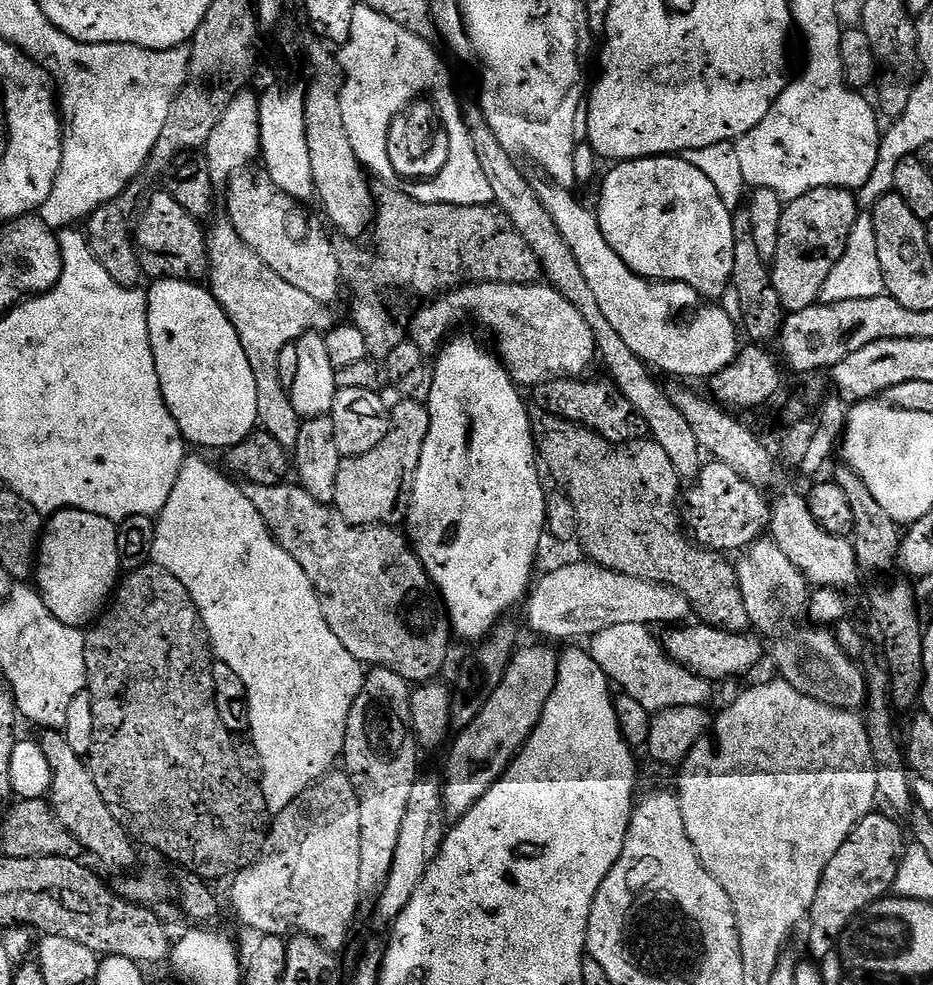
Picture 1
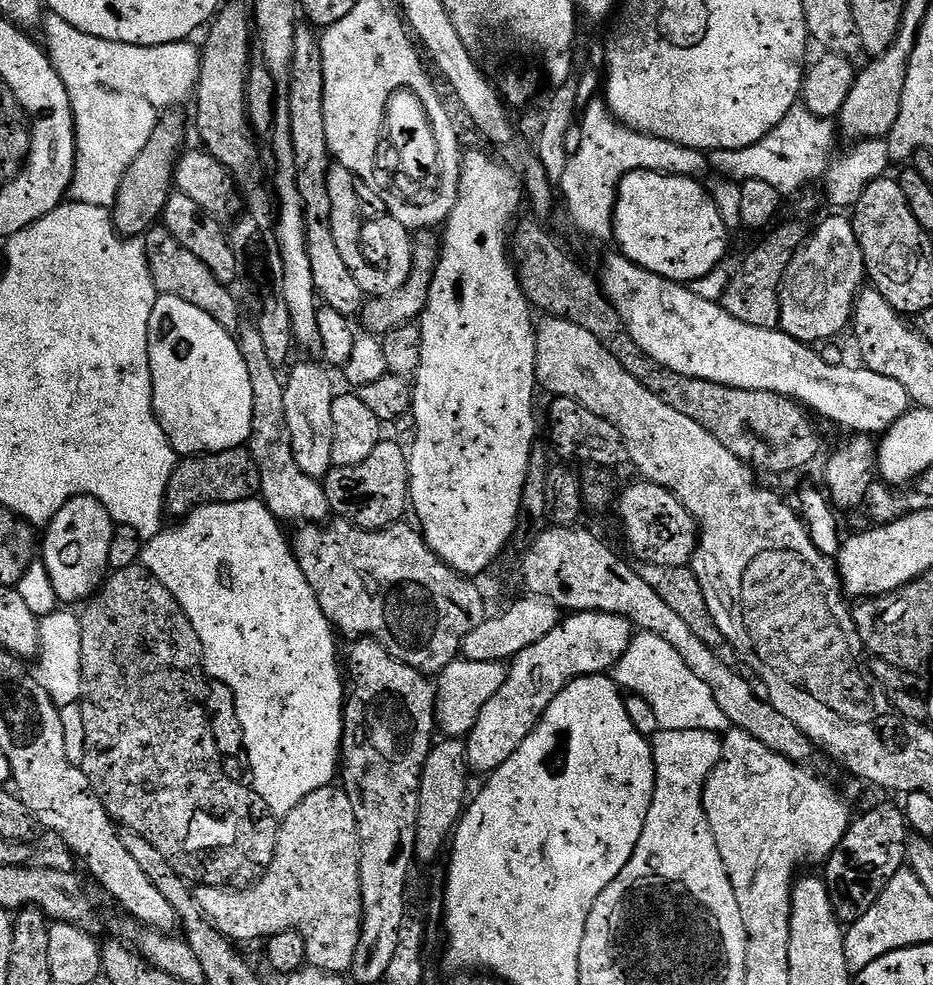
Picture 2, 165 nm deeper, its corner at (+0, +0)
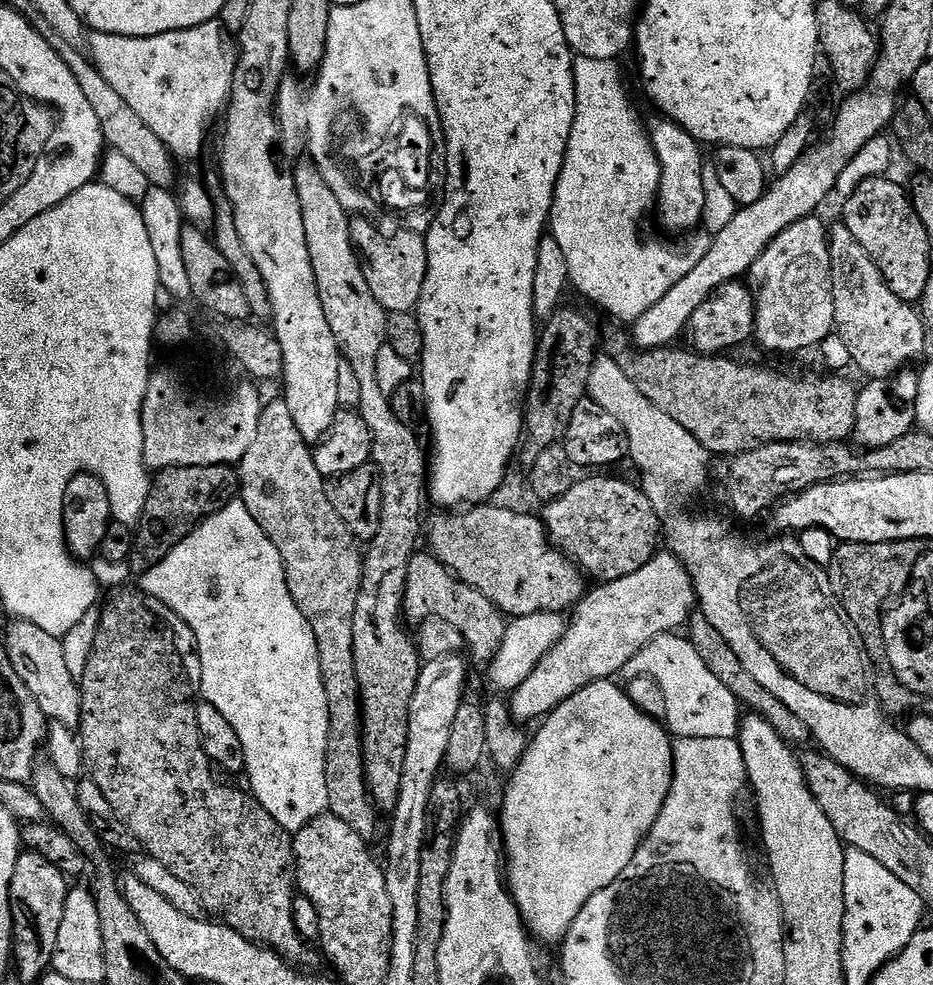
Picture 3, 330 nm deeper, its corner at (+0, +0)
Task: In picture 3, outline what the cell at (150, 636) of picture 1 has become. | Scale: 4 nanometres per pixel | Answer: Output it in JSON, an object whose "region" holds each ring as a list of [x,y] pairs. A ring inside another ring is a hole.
{"region":[[[136,586],[124,588],[117,596],[110,597],[108,605],[99,609],[99,614],[100,625],[96,628],[96,637],[86,666],[86,674],[78,682],[82,694],[82,714],[80,715],[78,735],[80,746],[84,749],[84,766],[87,775],[100,787],[102,794],[106,794],[110,806],[114,806],[114,814],[118,814],[118,818],[122,818],[122,822],[126,822],[126,826],[130,826],[130,834],[134,834],[134,838],[138,838],[141,849],[158,862],[162,862],[162,866],[166,866],[166,870],[170,870],[170,874],[174,874],[174,878],[182,878],[182,882],[195,888],[196,893],[200,895],[200,902],[205,913],[213,912],[213,914],[208,914],[215,917],[219,923],[227,924],[238,934],[242,934],[242,938],[253,940],[255,944],[262,944],[264,947],[272,949],[273,952],[277,952],[293,965],[314,963],[317,953],[315,951],[312,953],[308,949],[311,947],[300,937],[294,926],[292,900],[298,895],[298,885],[296,883],[296,849],[293,833],[278,826],[278,822],[274,822],[274,818],[270,818],[270,814],[266,814],[266,810],[257,802],[255,796],[247,791],[244,793],[239,792],[236,788],[227,788],[226,785],[219,784],[212,777],[214,765],[209,760],[208,755],[204,753],[204,747],[200,741],[198,718],[196,717],[197,700],[200,696],[200,683],[202,682],[202,662],[200,661],[198,642],[194,638],[194,630],[190,630],[190,626],[186,626],[186,622],[178,614],[174,614],[174,610],[170,610],[170,606],[166,606],[161,600],[146,594]]]}

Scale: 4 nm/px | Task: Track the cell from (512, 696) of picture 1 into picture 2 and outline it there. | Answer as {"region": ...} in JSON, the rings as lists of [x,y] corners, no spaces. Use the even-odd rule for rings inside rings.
{"region":[[[580,612],[567,615],[554,630],[534,646],[526,646],[512,657],[502,688],[478,714],[472,731],[466,737],[468,767],[473,773],[491,774],[496,771],[538,726],[545,710],[554,698],[572,680],[579,676],[599,676],[615,669],[616,663],[626,654],[634,635],[627,617],[607,612]]]}

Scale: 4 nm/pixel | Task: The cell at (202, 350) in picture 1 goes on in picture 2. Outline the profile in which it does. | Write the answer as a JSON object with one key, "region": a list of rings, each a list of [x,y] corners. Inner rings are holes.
{"region":[[[157,295],[150,313],[149,366],[152,371],[152,412],[177,457],[244,448],[251,441],[254,390],[250,390],[250,370],[246,370],[239,339],[218,326],[206,310],[198,310],[198,306],[182,302],[182,298]]]}

